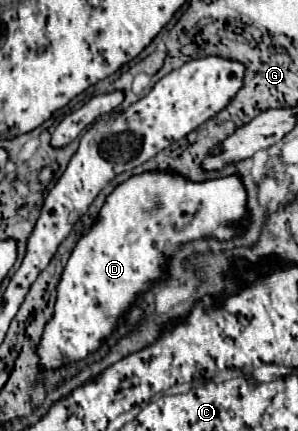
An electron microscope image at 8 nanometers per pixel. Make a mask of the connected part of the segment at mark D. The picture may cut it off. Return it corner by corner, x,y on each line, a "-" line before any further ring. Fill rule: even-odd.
163,171
155,173
141,173
131,177
129,181
121,183
105,201
101,209
101,217
95,221
91,231
87,231
75,251
71,253
67,267
63,271
59,289
57,289
57,303
55,315
45,325
43,339
39,343
39,365
43,369
55,369
63,363
83,359
87,353
95,351
101,345
101,339
107,337
115,325
121,321
123,311
135,301
137,293
149,289
155,281
163,279
165,275
165,243
187,243
199,237
217,237
217,239
231,239
239,233
235,223
247,225
247,195
237,175
193,183
181,175
171,175

